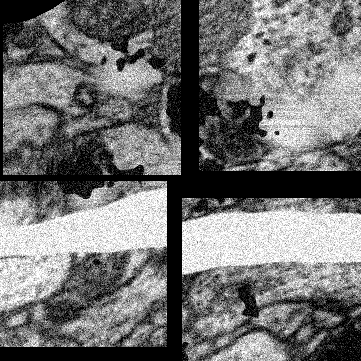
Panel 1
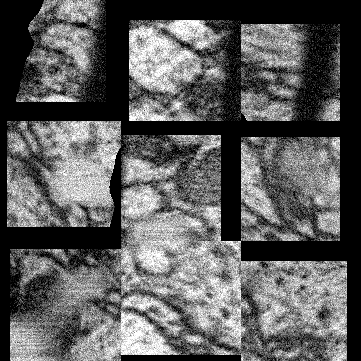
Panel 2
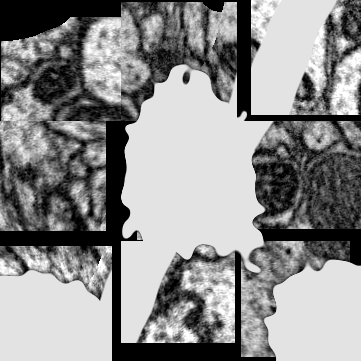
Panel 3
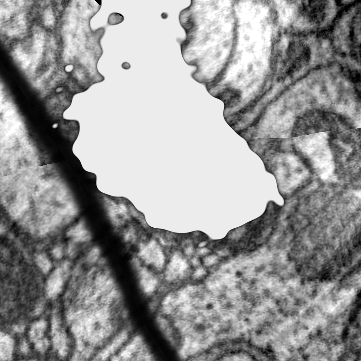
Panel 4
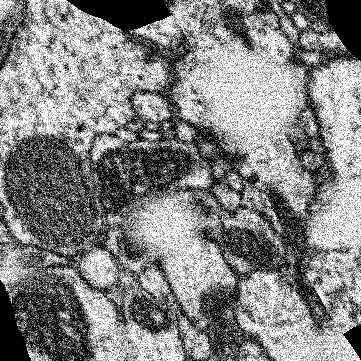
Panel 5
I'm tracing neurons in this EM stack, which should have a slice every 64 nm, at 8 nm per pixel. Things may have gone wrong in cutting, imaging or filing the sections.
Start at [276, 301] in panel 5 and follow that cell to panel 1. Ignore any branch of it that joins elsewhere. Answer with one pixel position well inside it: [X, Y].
[12, 282]

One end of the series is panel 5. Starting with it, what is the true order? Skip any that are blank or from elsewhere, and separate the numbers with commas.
5, 3, 1, 4, 2

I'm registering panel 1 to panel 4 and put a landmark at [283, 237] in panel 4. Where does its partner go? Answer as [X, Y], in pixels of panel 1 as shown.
[212, 55]

